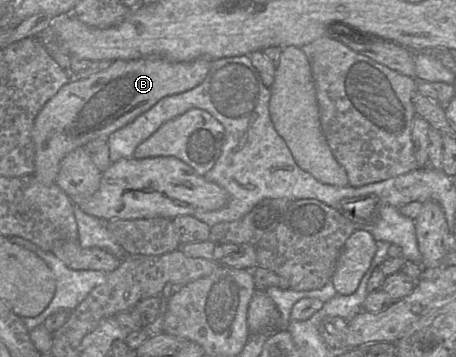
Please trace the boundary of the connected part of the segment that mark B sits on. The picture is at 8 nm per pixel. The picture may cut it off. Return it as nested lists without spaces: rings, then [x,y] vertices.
[[[162,57],[114,60],[109,68],[88,78],[70,80],[50,98],[37,114],[32,139],[35,148],[33,175],[45,184],[55,184],[62,159],[88,142],[107,140],[116,130],[131,123],[163,97],[190,90],[207,76],[211,61],[204,58],[171,62]]]

